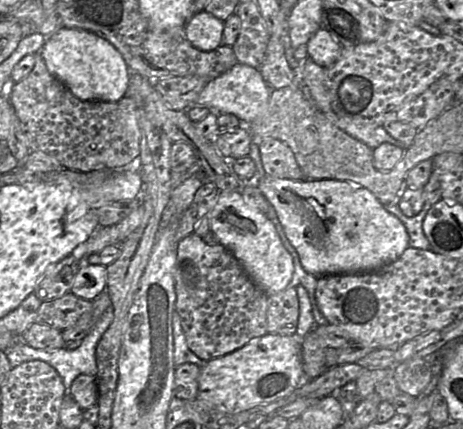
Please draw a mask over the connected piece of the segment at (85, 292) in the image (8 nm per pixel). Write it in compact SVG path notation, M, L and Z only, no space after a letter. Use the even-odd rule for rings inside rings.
M83 264L74 278L70 292L80 298L93 301L106 290L107 279L106 266Z

